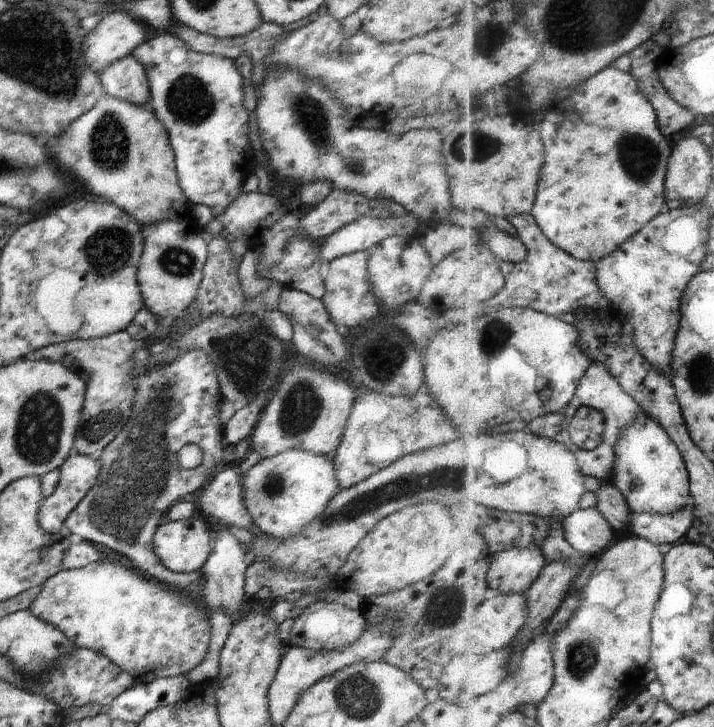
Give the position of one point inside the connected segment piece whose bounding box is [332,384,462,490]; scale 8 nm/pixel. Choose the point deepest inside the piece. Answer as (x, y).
(381, 428)

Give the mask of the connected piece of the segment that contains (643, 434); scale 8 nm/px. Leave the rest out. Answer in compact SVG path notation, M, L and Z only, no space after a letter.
M644 412L630 428L625 428L617 444L616 454L612 481L624 493L632 512L668 516L676 515L690 504L696 504L691 474L681 448L648 412Z

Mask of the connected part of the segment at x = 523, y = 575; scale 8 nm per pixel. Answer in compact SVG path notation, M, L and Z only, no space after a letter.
M540 547L511 548L496 554L489 572L491 594L528 594L549 563Z

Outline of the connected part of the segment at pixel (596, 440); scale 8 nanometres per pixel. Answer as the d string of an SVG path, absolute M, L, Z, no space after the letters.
M582 407L571 422L574 442L583 449L597 449L604 440L607 418L601 410Z

